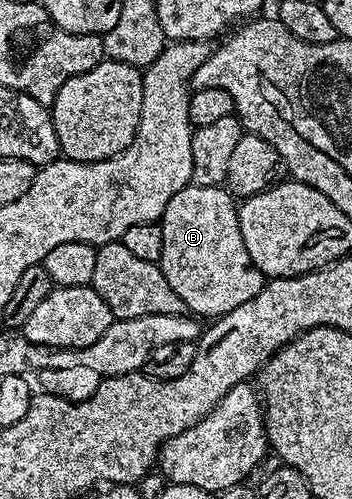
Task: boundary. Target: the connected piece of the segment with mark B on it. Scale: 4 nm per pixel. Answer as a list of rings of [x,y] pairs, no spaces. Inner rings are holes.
[[[191,184],[180,188],[162,213],[164,252],[160,265],[164,280],[184,300],[187,311],[199,319],[222,318],[252,300],[264,285],[264,275],[252,264],[244,236],[240,236],[238,207],[235,195],[222,186]]]

